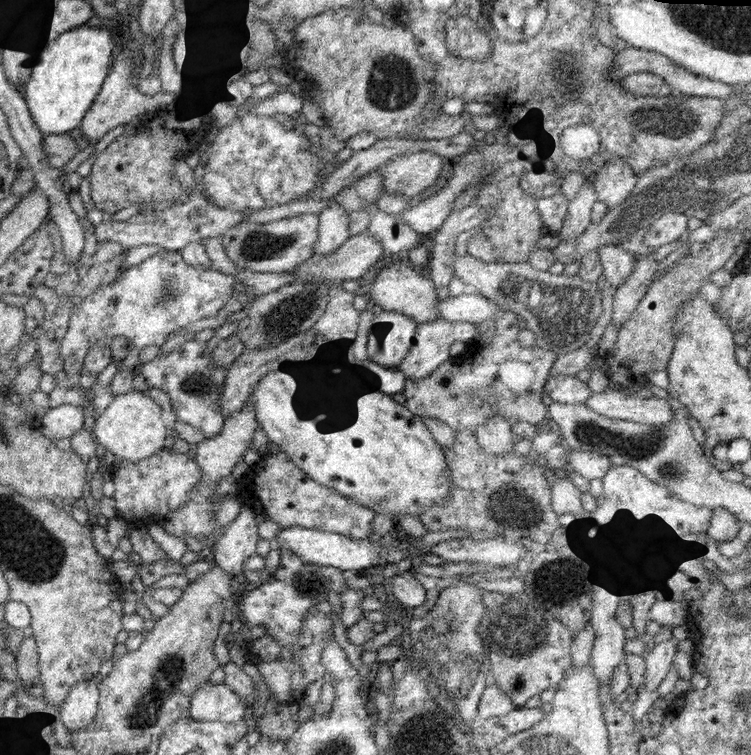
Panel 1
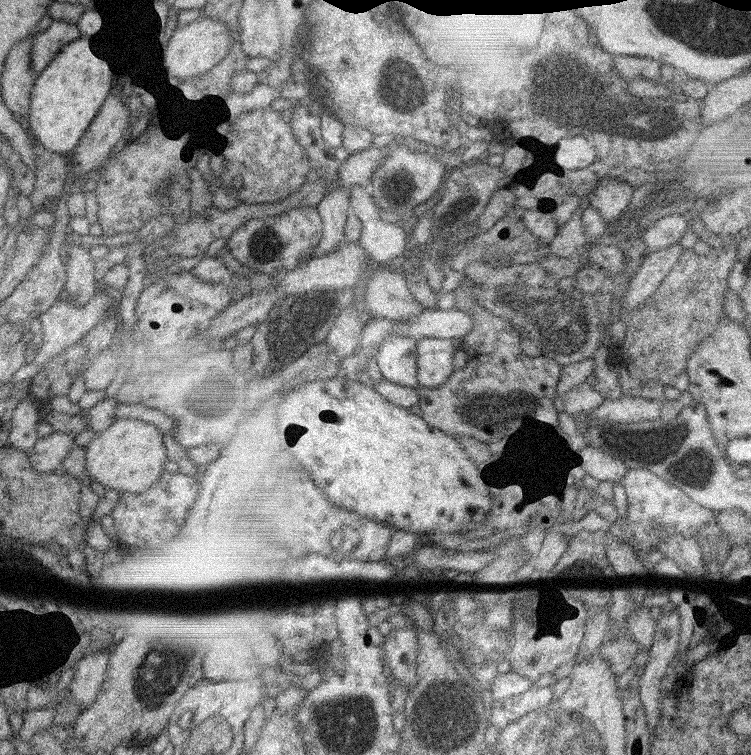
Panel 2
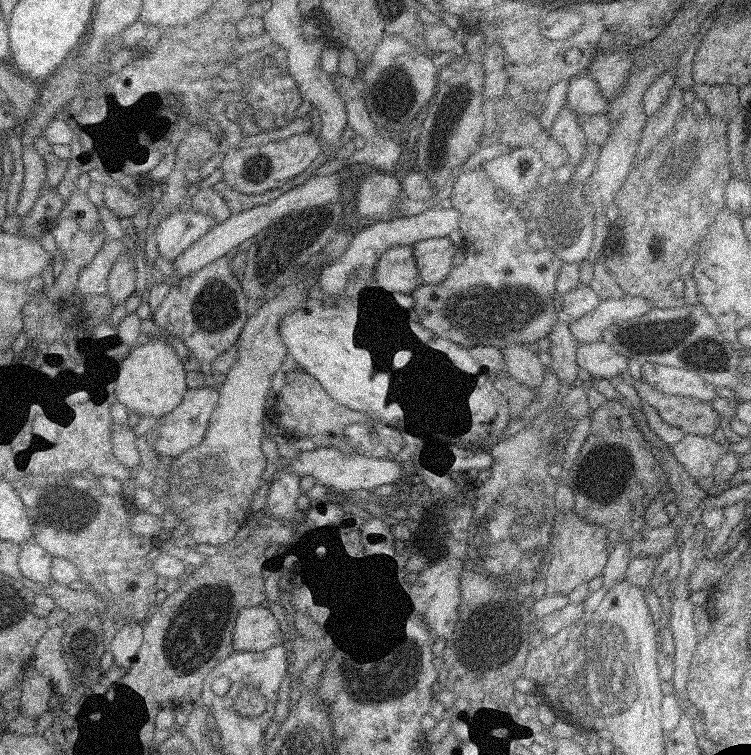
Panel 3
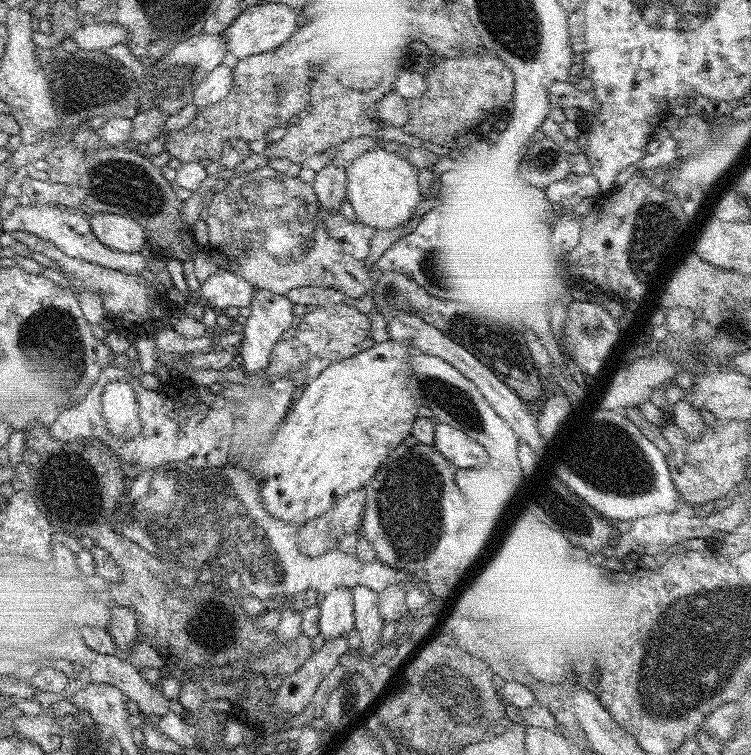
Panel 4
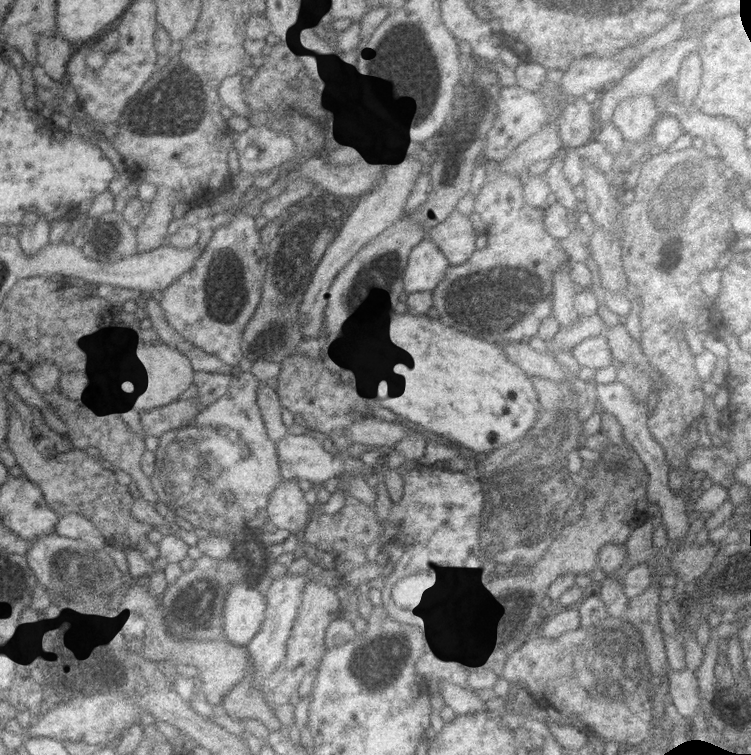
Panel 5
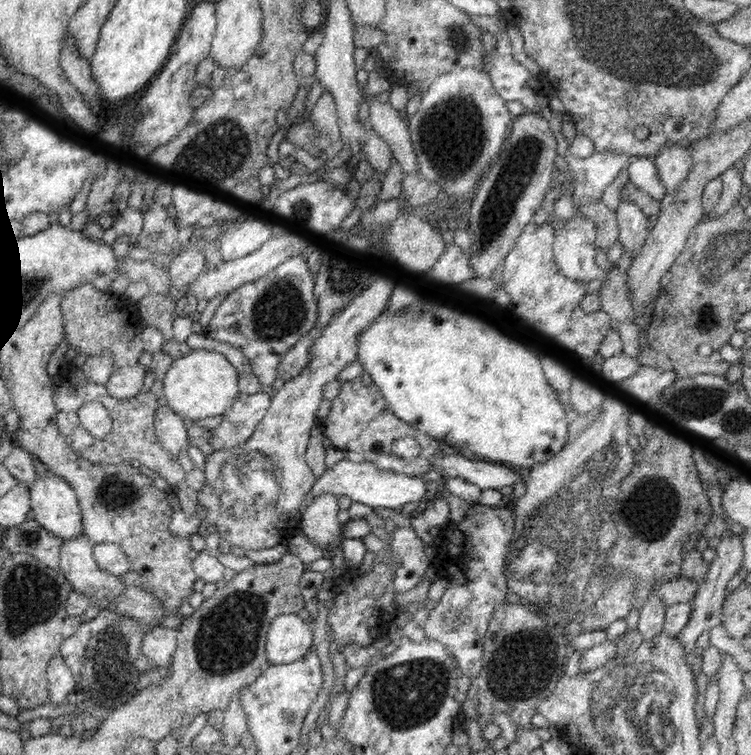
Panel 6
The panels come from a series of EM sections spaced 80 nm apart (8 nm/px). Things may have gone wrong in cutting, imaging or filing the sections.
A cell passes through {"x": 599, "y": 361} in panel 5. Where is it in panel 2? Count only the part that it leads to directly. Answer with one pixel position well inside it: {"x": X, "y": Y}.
{"x": 598, "y": 465}

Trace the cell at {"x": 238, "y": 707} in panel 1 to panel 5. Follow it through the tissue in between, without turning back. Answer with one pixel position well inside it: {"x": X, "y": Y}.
{"x": 245, "y": 610}

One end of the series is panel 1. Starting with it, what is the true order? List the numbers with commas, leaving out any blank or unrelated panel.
1, 2, 3, 6, 4, 5

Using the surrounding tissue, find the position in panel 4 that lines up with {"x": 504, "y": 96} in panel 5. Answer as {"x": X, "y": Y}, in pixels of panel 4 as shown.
{"x": 571, "y": 542}

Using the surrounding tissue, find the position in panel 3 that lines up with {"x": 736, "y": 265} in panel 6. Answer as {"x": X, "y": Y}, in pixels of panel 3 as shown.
{"x": 685, "y": 185}

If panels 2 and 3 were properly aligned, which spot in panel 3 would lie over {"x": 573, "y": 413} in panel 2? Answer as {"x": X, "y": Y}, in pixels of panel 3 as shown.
{"x": 574, "y": 311}

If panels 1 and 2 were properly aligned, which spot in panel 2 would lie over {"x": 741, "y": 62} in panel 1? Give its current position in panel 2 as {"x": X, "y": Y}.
{"x": 725, "y": 63}

